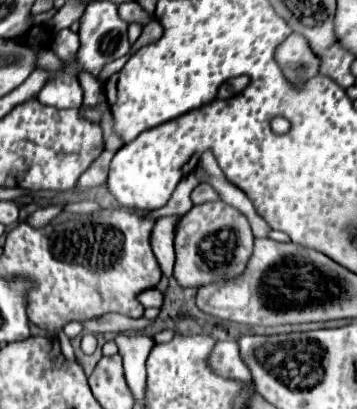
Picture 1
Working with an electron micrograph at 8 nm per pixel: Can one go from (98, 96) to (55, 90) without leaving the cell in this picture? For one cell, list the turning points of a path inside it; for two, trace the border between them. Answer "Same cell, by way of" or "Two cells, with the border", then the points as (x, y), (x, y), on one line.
Two cells, with the border (77, 76), (78, 81), (80, 82), (82, 89), (84, 90), (83, 104)

